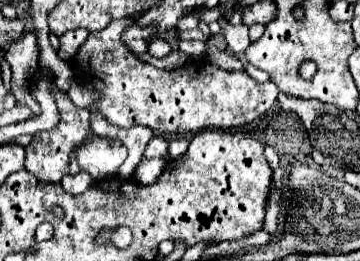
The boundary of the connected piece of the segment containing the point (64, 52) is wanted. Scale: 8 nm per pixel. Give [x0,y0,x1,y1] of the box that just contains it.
[59,29,87,61]

